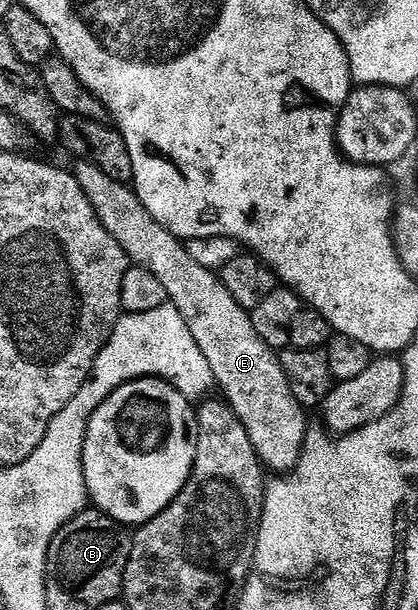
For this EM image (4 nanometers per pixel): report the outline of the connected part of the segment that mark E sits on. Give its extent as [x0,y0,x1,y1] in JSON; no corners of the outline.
[76,161,307,473]

